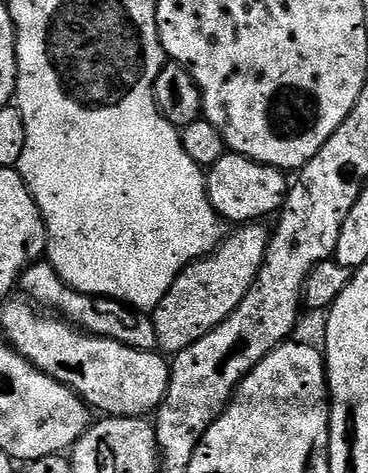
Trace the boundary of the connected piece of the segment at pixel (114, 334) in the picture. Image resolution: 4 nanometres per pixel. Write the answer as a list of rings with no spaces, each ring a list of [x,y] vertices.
[[[41,259],[27,266],[25,272],[20,276],[19,289],[26,293],[22,294],[34,306],[60,315],[68,324],[91,333],[94,337],[106,337],[112,341],[123,343],[132,349],[147,349],[150,351],[157,349],[157,336],[155,335],[153,318],[148,312],[134,311],[129,306],[122,305],[119,301],[94,299],[86,297],[84,293],[76,293],[63,283],[63,279],[49,264],[48,260]]]

